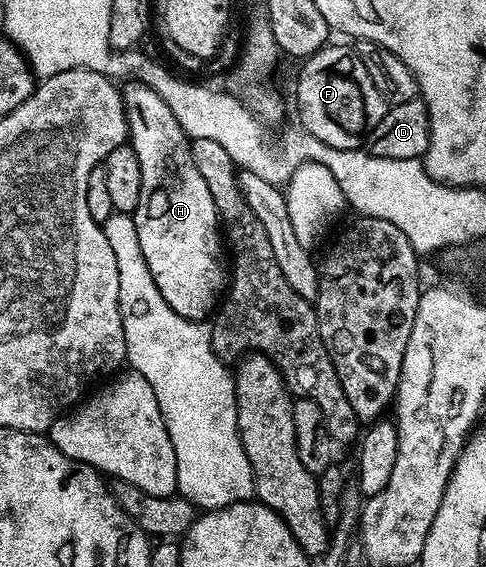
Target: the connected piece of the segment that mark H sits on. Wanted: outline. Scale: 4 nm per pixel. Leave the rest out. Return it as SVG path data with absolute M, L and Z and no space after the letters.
M131 80L123 83L122 93L130 145L142 172L140 199L134 215L142 256L154 284L158 284L158 292L162 292L162 300L166 300L166 304L170 304L178 316L191 322L204 322L207 314L211 315L221 305L230 286L230 266L226 261L226 246L218 229L214 196L210 196L210 188L206 188L206 180L202 180L202 172L198 172L192 160L190 139L179 126L174 112L170 112L166 100L162 100L154 88Z

